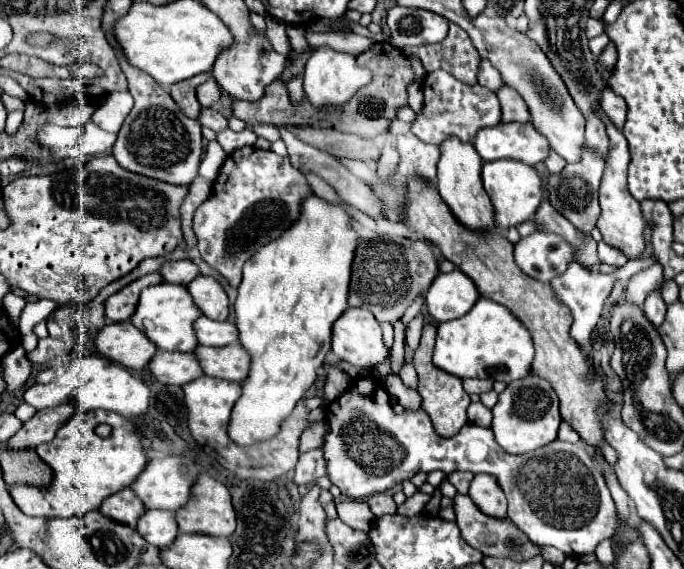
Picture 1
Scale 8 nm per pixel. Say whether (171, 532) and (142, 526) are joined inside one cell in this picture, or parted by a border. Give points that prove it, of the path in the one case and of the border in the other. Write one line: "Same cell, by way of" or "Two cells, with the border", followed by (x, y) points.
Same cell, by way of (147, 518)

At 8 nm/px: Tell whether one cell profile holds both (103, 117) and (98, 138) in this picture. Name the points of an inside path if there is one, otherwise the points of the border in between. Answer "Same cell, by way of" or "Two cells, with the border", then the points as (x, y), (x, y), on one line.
Two cells, with the border (92, 120), (93, 123), (97, 125), (97, 127), (100, 127), (105, 131), (117, 134)

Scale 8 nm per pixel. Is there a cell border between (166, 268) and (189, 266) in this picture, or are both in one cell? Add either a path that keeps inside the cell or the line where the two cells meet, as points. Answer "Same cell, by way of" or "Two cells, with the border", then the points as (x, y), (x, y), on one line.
Same cell, by way of (177, 271)

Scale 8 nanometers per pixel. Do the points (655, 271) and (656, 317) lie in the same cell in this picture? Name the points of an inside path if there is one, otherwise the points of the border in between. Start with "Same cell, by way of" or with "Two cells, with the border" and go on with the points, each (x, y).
Two cells, with the border (642, 308), (642, 306), (645, 304), (645, 301), (647, 300), (647, 297), (654, 291), (654, 288), (659, 288)

